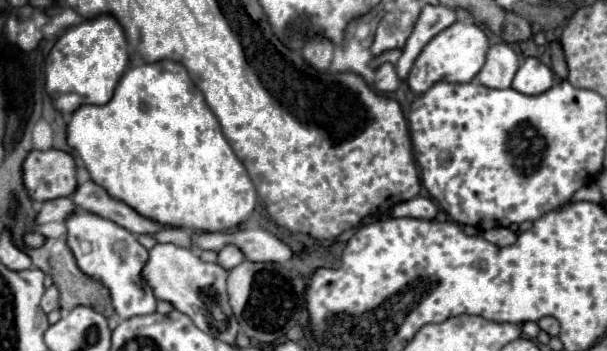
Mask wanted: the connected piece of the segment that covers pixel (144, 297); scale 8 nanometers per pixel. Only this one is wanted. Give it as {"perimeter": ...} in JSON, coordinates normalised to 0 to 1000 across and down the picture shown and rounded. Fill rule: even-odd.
{"perimeter":[[[135,595],[119,601],[105,630],[112,652],[112,704],[119,709],[129,761],[155,789],[165,795],[185,846],[185,869],[201,909],[214,909],[224,897],[247,897],[257,886],[257,852],[250,829],[231,801],[231,766],[244,738],[244,715],[224,687],[224,670],[198,647],[194,635],[171,624],[158,607],[145,607]]]}

